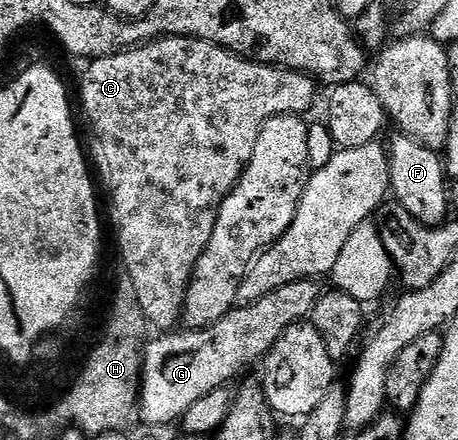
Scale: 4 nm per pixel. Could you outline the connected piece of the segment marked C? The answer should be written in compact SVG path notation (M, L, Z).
M159 37L156 41L148 41L146 45L137 45L134 49L122 49L120 53L108 57L96 57L88 65L91 66L83 77L83 86L80 87L79 93L83 96L83 109L91 120L91 129L95 132L93 165L97 173L99 168L99 173L103 176L103 185L111 196L111 209L115 212L115 233L119 236L119 253L123 256L122 268L133 279L138 302L147 316L148 326L155 328L156 325L159 328L156 330L171 331L180 324L187 288L197 259L201 259L203 249L209 243L209 235L213 235L219 204L239 182L249 159L253 159L253 147L257 147L259 132L263 130L264 123L270 117L286 113L306 114L306 109L315 101L317 82L315 78L297 69L285 69L282 65L263 65L260 61L250 61L225 47L196 37Z

